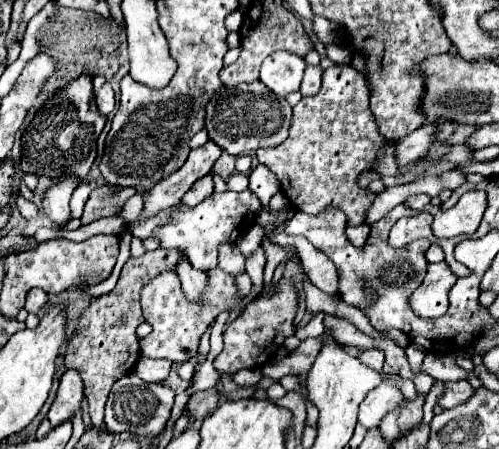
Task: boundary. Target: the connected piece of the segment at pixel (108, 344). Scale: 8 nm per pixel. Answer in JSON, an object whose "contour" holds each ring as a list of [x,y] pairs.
{"contour":[[[147,250],[139,258],[129,258],[121,270],[119,282],[113,292],[99,296],[91,302],[91,306],[81,314],[77,322],[77,332],[71,338],[65,352],[65,366],[73,368],[81,374],[85,384],[85,398],[89,402],[91,422],[95,428],[103,430],[103,408],[107,402],[107,394],[111,386],[123,378],[125,374],[135,370],[135,364],[141,358],[141,346],[137,328],[143,324],[139,296],[145,282],[153,280],[155,274],[165,270],[177,270],[177,262],[181,258],[181,250]]]}

